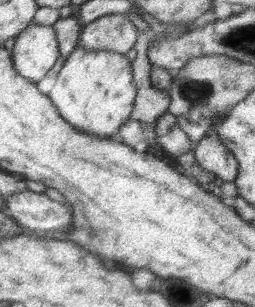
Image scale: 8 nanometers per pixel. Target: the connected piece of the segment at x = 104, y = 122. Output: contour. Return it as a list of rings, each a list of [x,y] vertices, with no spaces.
[[[78,45],[65,57],[47,96],[73,128],[93,136],[110,138],[129,119],[134,107],[136,86],[133,84],[131,63],[124,54],[90,51]]]

